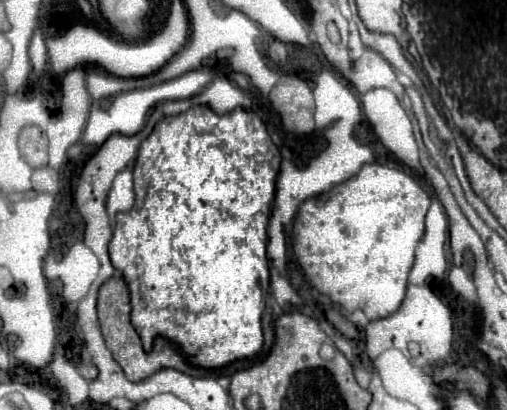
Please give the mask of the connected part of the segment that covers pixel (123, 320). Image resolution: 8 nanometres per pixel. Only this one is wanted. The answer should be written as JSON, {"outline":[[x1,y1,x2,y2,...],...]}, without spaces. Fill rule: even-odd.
{"outline":[[114,276,108,282,102,284,100,294,98,294,98,318,100,318,100,326,102,326,102,334,106,340,108,350,114,354,114,360,122,366,124,374,128,380,132,382,140,382,142,378,148,378,150,374,162,370,162,368,174,368,174,370,182,370,184,374,190,376,202,376,206,370,194,368,186,362,186,358,178,352,178,348,174,344,170,344,166,338,158,338,154,342,154,348,150,354,144,352,142,342,138,332,134,330,134,326,130,324,130,296,128,296,128,286,122,280,122,276]]}

